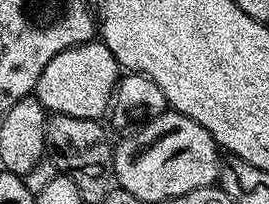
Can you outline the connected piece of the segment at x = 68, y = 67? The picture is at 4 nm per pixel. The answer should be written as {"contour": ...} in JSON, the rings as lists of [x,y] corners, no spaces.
{"contour":[[[80,43],[71,49],[63,49],[63,53],[55,53],[55,57],[47,61],[47,69],[39,73],[35,98],[45,107],[46,112],[54,115],[100,120],[101,114],[110,110],[122,71],[121,64],[105,43]]]}

